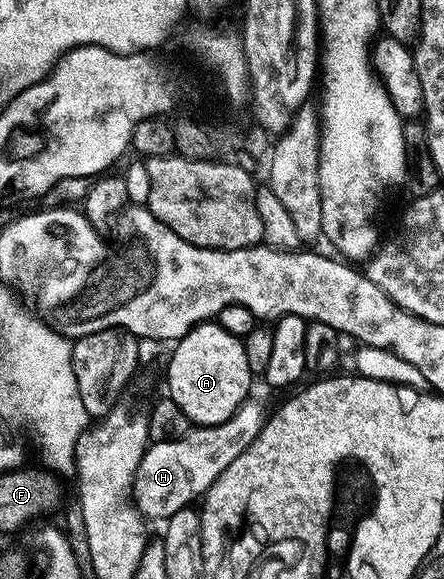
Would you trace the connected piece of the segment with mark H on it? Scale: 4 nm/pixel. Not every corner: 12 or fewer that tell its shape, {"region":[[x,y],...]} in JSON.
{"region":[[249,397],[218,425],[145,447],[132,501],[167,521],[210,490],[256,440]]}

